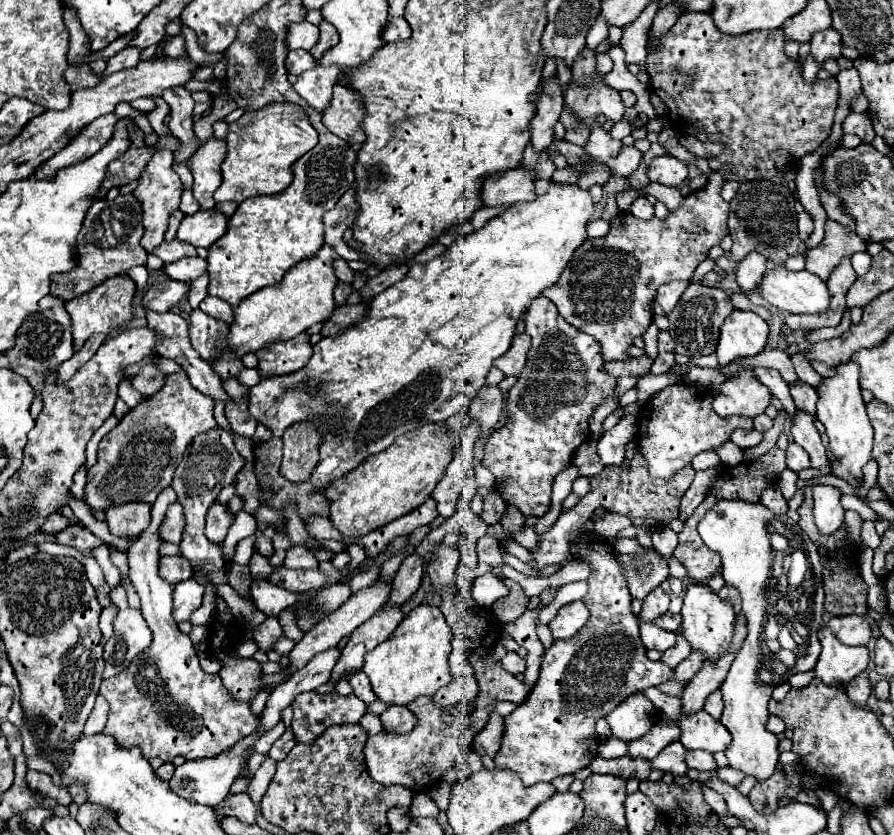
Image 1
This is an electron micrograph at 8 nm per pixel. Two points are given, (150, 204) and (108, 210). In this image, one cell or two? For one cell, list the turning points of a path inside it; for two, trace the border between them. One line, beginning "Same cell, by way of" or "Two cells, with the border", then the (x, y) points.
Two cells, with the border (132, 194), (134, 195), (134, 200), (138, 202), (141, 208), (144, 231), (141, 237), (141, 247), (148, 254)

